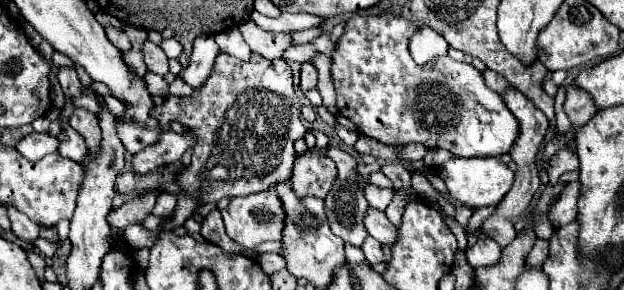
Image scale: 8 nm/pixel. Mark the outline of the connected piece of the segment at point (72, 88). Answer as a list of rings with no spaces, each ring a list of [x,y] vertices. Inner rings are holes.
[[[58,67],[58,81],[66,97],[80,97],[84,93],[84,87],[80,85],[74,67]]]

